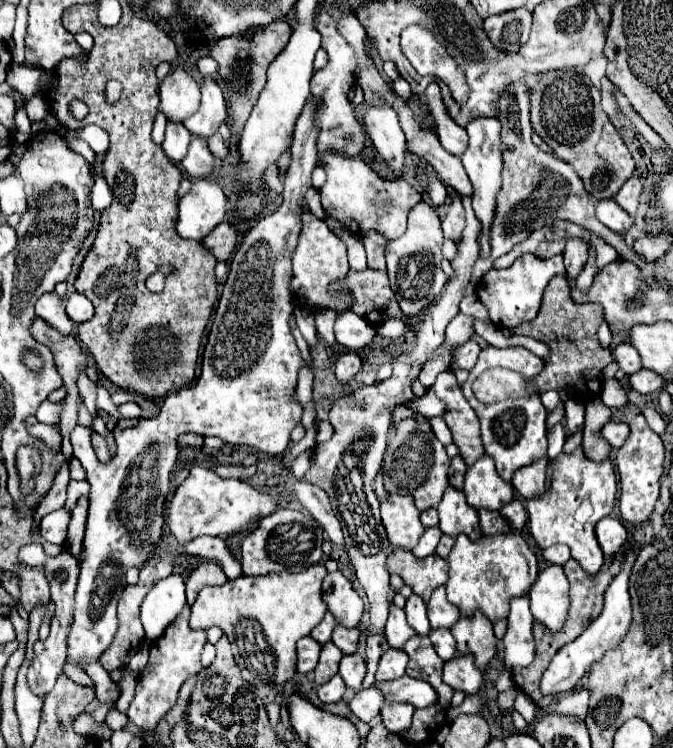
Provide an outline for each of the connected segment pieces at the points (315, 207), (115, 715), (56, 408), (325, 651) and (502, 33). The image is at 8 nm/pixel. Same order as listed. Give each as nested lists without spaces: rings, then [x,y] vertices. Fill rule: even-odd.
[[[310,188],[308,192],[306,192],[306,206],[308,206],[308,210],[314,214],[314,216],[318,216],[318,218],[324,218],[326,214],[324,214],[324,208],[322,208],[322,204],[320,204],[320,196],[318,196],[318,192],[314,190],[314,188]]]
[[[112,708],[108,714],[106,714],[106,724],[112,728],[112,730],[122,730],[126,724],[128,724],[128,716],[124,712],[120,712],[118,708]]]
[[[44,400],[42,406],[40,406],[38,412],[36,412],[37,421],[55,425],[62,414],[62,406],[64,406],[64,400],[62,400],[62,402],[50,402],[50,400]]]
[[[324,644],[322,646],[322,652],[320,652],[320,660],[318,660],[318,666],[314,670],[314,682],[316,684],[326,684],[332,676],[338,674],[338,664],[340,664],[340,658],[344,654],[332,644]]]
[[[516,8],[488,16],[488,20],[484,20],[484,30],[498,50],[518,52],[530,36],[530,24],[532,14],[526,8]]]

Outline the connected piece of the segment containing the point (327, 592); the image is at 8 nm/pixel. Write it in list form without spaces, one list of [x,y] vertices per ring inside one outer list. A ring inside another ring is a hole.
[[[340,570],[326,574],[322,584],[322,600],[334,614],[336,622],[346,628],[356,628],[364,614],[364,602],[352,584],[344,578]]]

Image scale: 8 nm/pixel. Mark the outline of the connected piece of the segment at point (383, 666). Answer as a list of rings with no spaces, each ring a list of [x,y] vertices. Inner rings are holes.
[[[390,648],[380,658],[380,666],[378,666],[378,672],[376,672],[376,680],[378,682],[388,682],[388,680],[396,680],[396,678],[404,676],[406,664],[408,664],[408,654],[404,650]]]

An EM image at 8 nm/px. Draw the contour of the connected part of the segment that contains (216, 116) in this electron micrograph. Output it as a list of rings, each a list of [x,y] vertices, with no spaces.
[[[206,78],[202,82],[200,110],[194,116],[190,116],[190,120],[184,120],[184,126],[194,136],[210,138],[226,118],[228,118],[228,108],[224,102],[224,94],[216,80]]]

